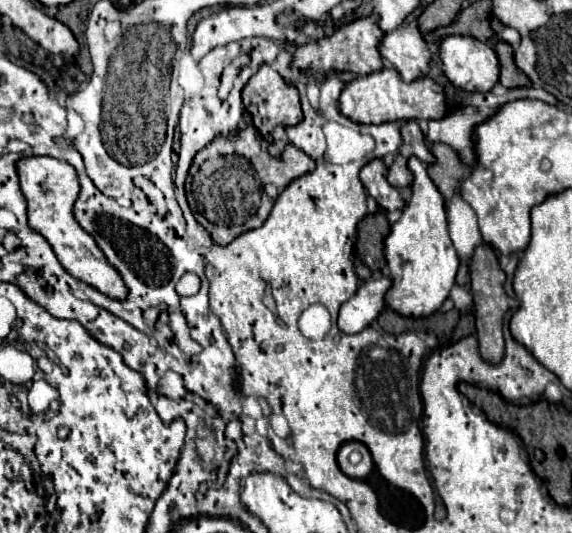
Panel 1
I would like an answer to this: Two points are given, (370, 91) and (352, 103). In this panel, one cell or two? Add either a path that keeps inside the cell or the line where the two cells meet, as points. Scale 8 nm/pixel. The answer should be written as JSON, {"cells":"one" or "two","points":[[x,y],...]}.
{"cells":"one","points":[[347,92],[350,102]]}

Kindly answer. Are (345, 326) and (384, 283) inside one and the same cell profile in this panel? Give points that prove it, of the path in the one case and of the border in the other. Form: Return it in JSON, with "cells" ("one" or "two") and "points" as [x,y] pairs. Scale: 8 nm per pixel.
{"cells":"one","points":[[353,319]]}

